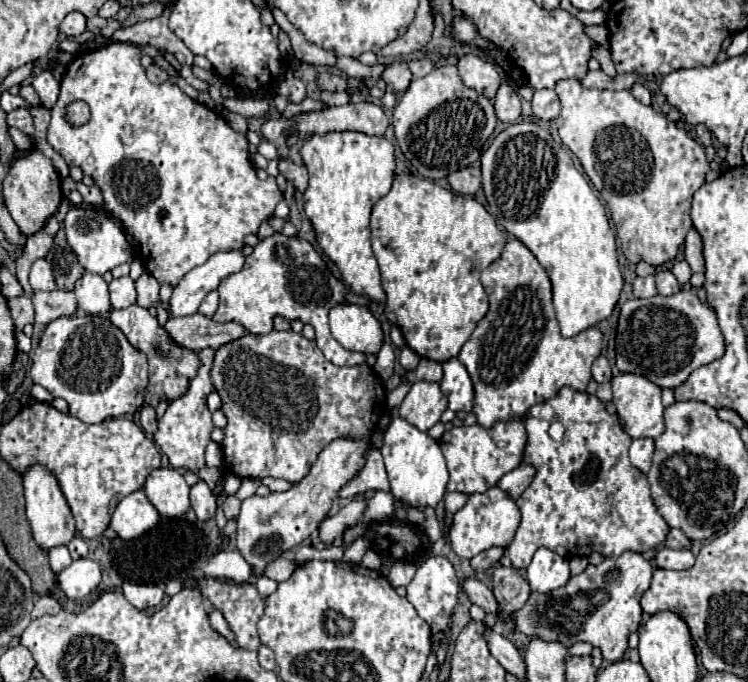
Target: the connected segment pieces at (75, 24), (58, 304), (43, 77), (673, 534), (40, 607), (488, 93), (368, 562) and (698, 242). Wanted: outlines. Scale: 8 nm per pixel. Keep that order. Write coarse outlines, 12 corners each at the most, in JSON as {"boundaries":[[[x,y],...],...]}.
{"boundaries":[[[70,12],[60,24],[60,32],[70,38],[86,30],[86,18]],[[32,292],[36,324],[78,312],[74,292]],[[40,72],[32,80],[40,104],[52,110],[60,84],[52,72]],[[670,530],[666,546],[674,550],[692,548],[682,530]],[[40,596],[32,618],[58,614],[60,604],[52,596]],[[476,54],[458,58],[458,72],[468,88],[494,98],[500,74]],[[369,549],[361,564],[365,568],[378,571],[382,558]],[[696,228],[684,241],[684,258],[692,272],[704,272],[702,239]]]}

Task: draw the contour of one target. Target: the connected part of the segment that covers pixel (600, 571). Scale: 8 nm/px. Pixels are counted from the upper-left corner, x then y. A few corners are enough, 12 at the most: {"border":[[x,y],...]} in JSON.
{"border":[[604,558],[532,592],[522,634],[584,640],[616,662],[640,626],[652,564]]}

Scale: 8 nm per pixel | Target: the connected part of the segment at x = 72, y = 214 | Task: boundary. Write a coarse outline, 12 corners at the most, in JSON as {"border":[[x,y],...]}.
{"border":[[74,206],[68,244],[86,272],[132,262],[122,224]]}

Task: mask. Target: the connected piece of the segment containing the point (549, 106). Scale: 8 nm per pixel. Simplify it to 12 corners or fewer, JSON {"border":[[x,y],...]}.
{"border":[[536,90],[532,110],[550,122],[560,114],[554,90]]}

